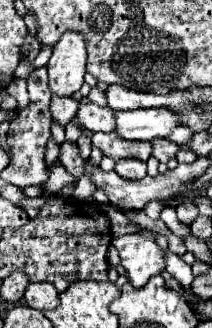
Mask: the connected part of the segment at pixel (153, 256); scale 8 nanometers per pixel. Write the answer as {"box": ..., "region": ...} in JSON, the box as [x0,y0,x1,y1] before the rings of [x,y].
{"box":[113,234,165,288],"region":[[[127,234],[113,238],[113,246],[117,248],[121,264],[127,270],[127,278],[135,288],[143,288],[151,276],[165,270],[165,252],[151,238]]]}

